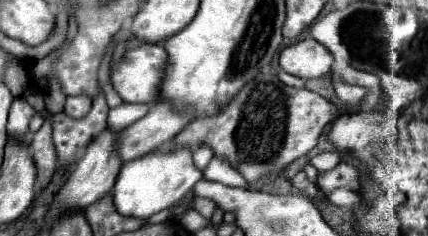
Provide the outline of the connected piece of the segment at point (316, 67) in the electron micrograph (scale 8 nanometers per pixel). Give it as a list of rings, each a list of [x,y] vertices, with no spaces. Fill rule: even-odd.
[[[307,37],[295,45],[285,47],[281,51],[279,63],[281,69],[291,75],[297,75],[301,79],[317,79],[329,75],[333,65],[333,55],[327,51],[327,47]]]

